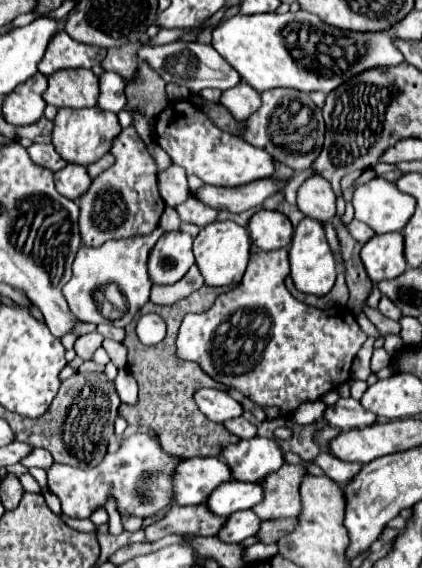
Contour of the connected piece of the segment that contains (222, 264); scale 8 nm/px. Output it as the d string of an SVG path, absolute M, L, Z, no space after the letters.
M232 220L212 222L198 232L198 236L194 238L192 252L196 258L196 266L200 268L208 286L238 284L244 276L244 270L246 270L246 264L250 258L250 236L248 236L246 228L238 226Z

